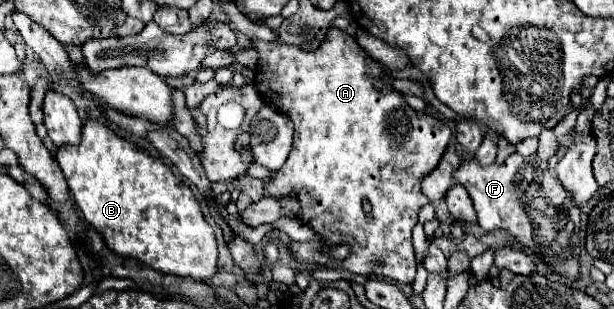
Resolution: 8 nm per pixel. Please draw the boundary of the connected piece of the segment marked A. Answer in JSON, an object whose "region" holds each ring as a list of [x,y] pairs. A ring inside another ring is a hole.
{"region":[[[331,27],[331,29],[329,29],[327,39],[325,39],[325,41],[321,43],[321,47],[319,47],[317,51],[313,51],[313,53],[297,51],[297,47],[277,47],[277,43],[267,43],[267,41],[259,41],[259,39],[253,39],[253,47],[259,51],[259,65],[257,65],[257,71],[255,71],[255,87],[257,87],[259,95],[261,95],[261,99],[267,101],[267,103],[271,103],[271,105],[277,107],[277,109],[281,107],[281,111],[287,113],[287,115],[291,117],[291,121],[295,123],[293,151],[291,151],[289,159],[285,161],[285,165],[281,167],[281,171],[277,171],[277,173],[267,181],[267,185],[265,185],[265,195],[271,195],[271,197],[295,195],[295,197],[299,199],[299,203],[301,203],[301,213],[299,213],[301,221],[303,221],[305,225],[309,225],[309,227],[319,235],[319,241],[293,243],[293,245],[291,245],[291,251],[293,251],[301,261],[327,263],[327,265],[333,265],[333,267],[341,265],[343,269],[347,269],[347,271],[351,271],[351,273],[357,273],[357,275],[365,275],[365,277],[375,275],[375,277],[381,277],[381,279],[389,277],[389,279],[393,279],[393,281],[397,281],[397,283],[411,283],[411,281],[415,279],[415,255],[413,255],[413,245],[411,245],[411,231],[413,231],[413,227],[417,225],[419,209],[421,209],[425,203],[429,203],[429,199],[423,195],[423,191],[421,191],[421,187],[419,187],[419,181],[421,181],[421,177],[425,177],[429,171],[433,171],[433,167],[437,167],[437,163],[439,163],[439,159],[441,159],[441,155],[443,155],[443,151],[445,151],[445,147],[447,147],[447,143],[449,143],[449,139],[451,139],[451,129],[449,129],[443,121],[439,121],[437,117],[431,117],[431,115],[427,115],[427,113],[417,113],[417,111],[413,111],[413,109],[407,105],[405,97],[403,97],[399,91],[395,91],[391,83],[385,83],[385,81],[383,81],[383,79],[391,77],[389,67],[385,67],[385,65],[379,63],[379,61],[373,61],[373,59],[359,47],[357,41],[355,41],[355,37],[347,35],[345,31],[341,31],[341,29],[337,29],[337,27]],[[369,65],[377,65],[377,79],[371,75]],[[365,199],[367,199],[369,205],[371,205],[371,211],[369,211],[369,213],[365,213],[365,209],[363,209],[363,201],[365,201]],[[323,243],[331,243],[331,245],[335,245],[335,243],[345,243],[345,245],[351,247],[351,255],[349,255],[345,261],[341,261],[341,263],[331,261],[329,257],[325,257],[325,255],[319,253],[319,247],[321,247]]]}

